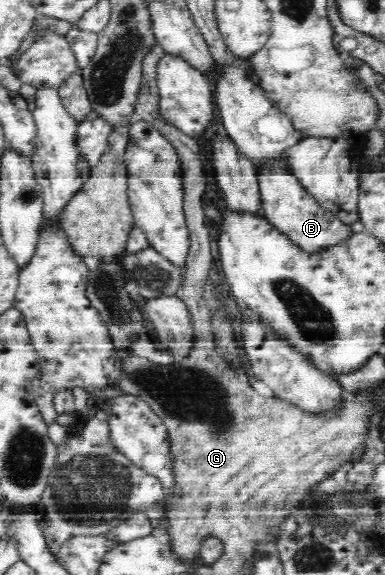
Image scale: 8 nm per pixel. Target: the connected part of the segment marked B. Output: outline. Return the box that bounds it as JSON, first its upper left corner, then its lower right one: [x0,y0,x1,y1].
[258,158,353,255]

